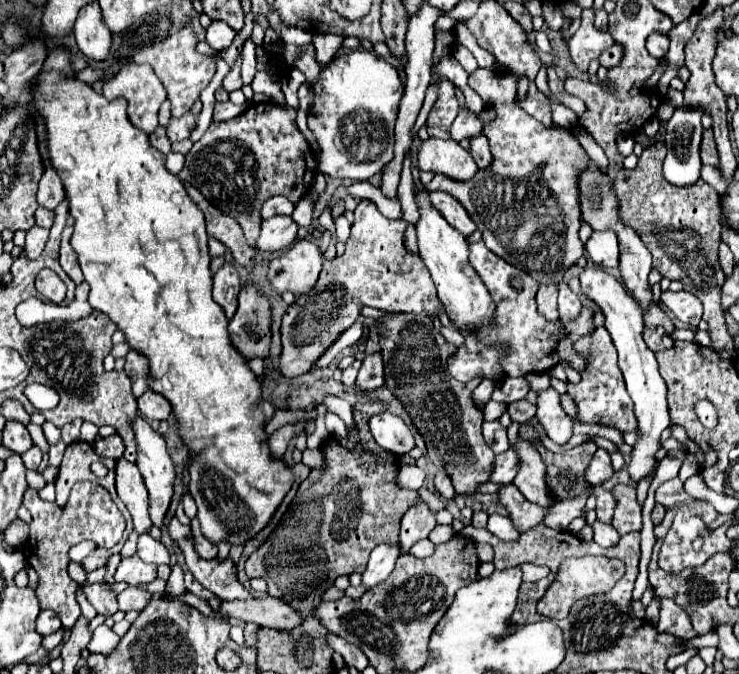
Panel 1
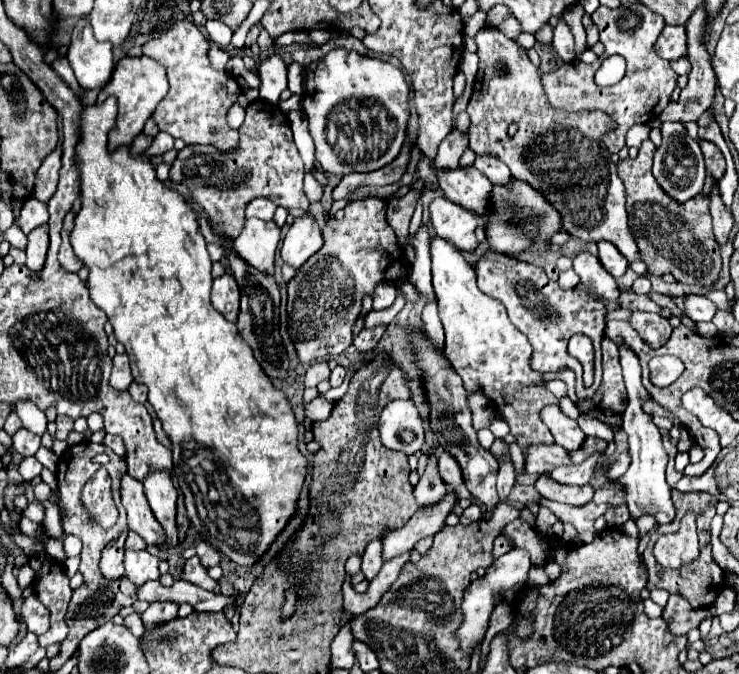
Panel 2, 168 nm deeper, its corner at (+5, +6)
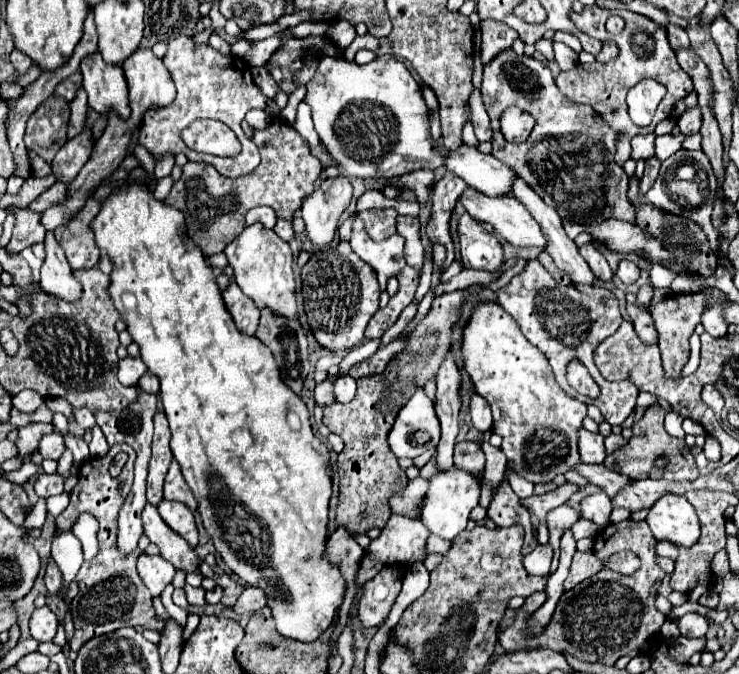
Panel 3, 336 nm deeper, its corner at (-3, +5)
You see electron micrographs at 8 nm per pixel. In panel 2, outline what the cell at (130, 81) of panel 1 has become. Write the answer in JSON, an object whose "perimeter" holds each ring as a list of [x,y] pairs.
{"perimeter":[[[124,56],[112,74],[112,80],[108,82],[106,88],[100,90],[96,104],[102,104],[108,96],[114,96],[118,100],[118,116],[116,116],[116,126],[114,130],[108,134],[108,148],[110,150],[118,150],[122,146],[130,146],[132,140],[142,132],[144,122],[152,116],[154,108],[158,106],[158,102],[166,96],[168,92],[168,80],[166,80],[166,70],[162,64],[158,64],[156,60],[148,58],[148,56]]]}

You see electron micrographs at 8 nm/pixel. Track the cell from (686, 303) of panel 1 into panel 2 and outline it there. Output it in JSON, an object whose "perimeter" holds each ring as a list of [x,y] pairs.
{"perimeter":[[[696,294],[684,296],[684,304],[690,314],[690,320],[694,320],[694,322],[710,322],[714,318],[714,314],[718,312],[714,302],[710,302],[704,296],[696,296]]]}

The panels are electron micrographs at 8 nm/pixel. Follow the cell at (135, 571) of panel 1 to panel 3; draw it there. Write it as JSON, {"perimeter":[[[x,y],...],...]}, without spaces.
{"perimeter":[[[140,553],[140,557],[138,557],[138,575],[144,581],[144,585],[150,589],[152,597],[158,597],[164,591],[164,587],[172,581],[174,573],[176,573],[174,565],[170,565],[160,555],[152,557],[152,555]]]}

